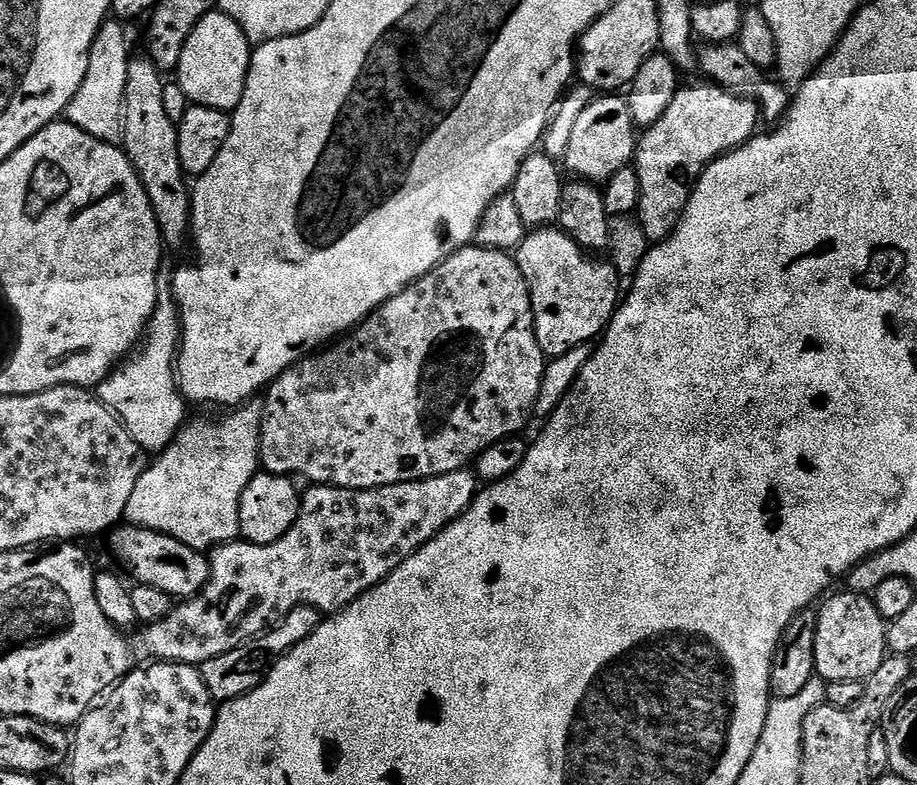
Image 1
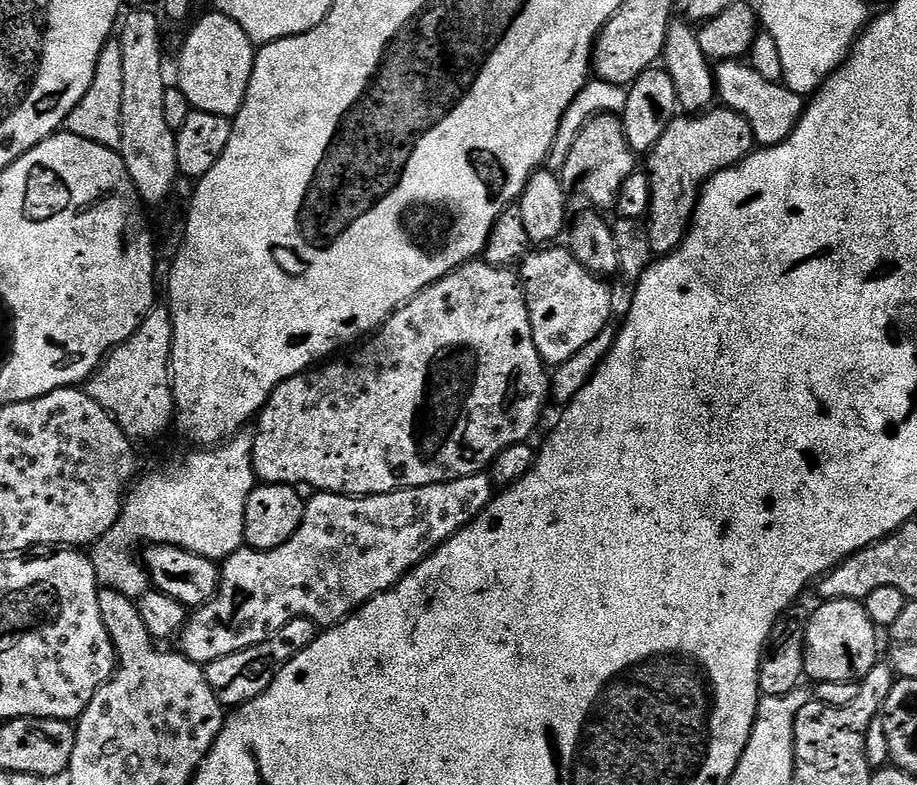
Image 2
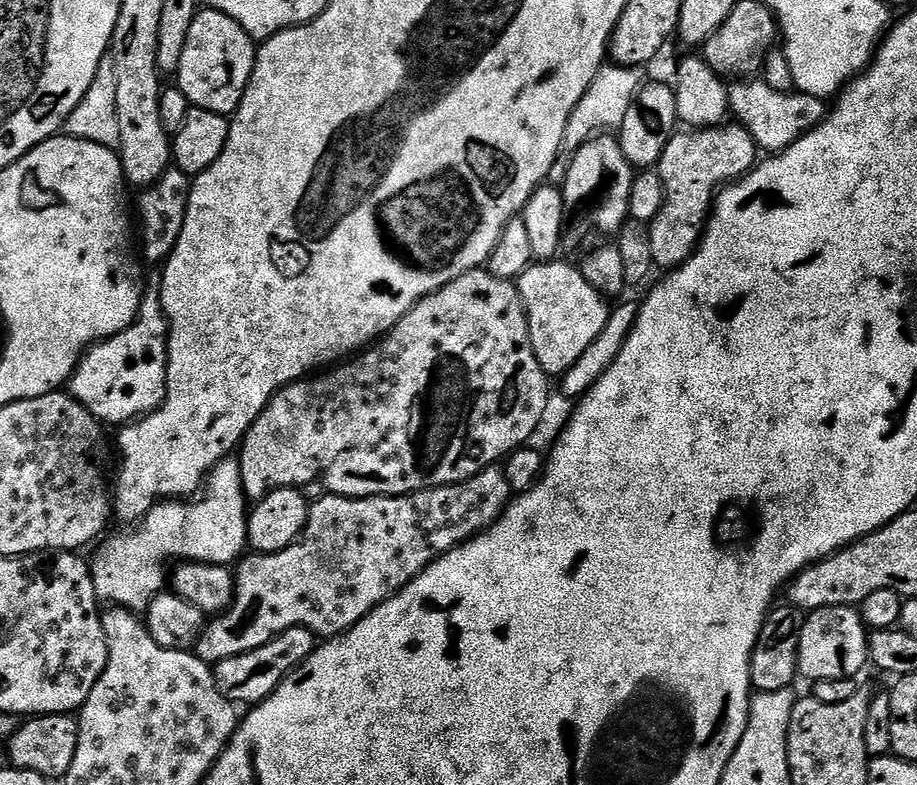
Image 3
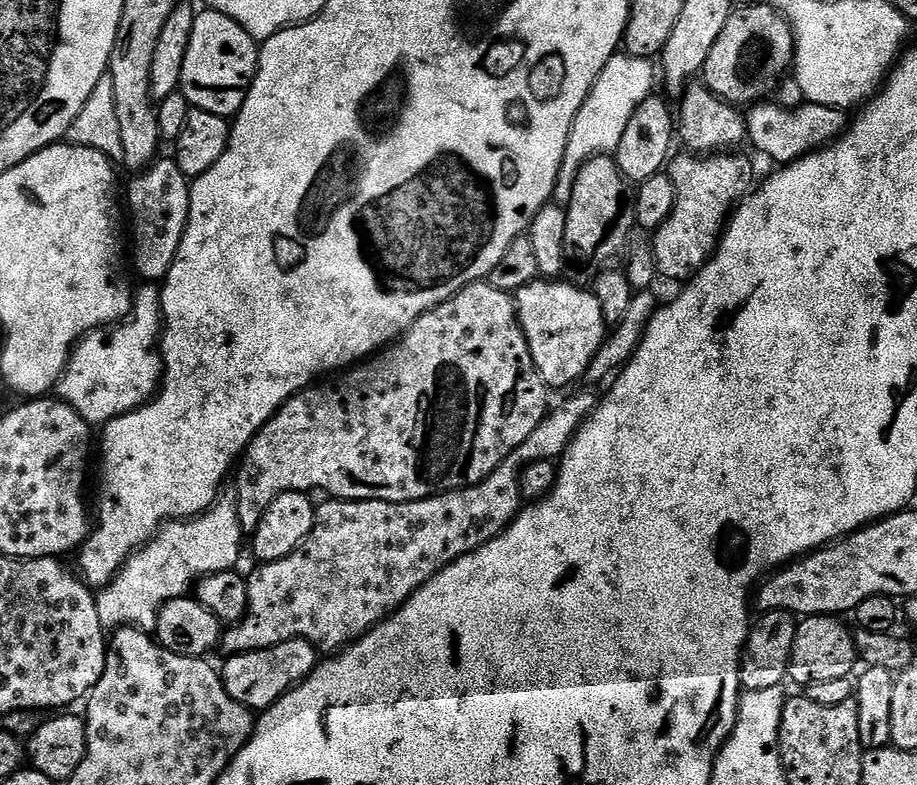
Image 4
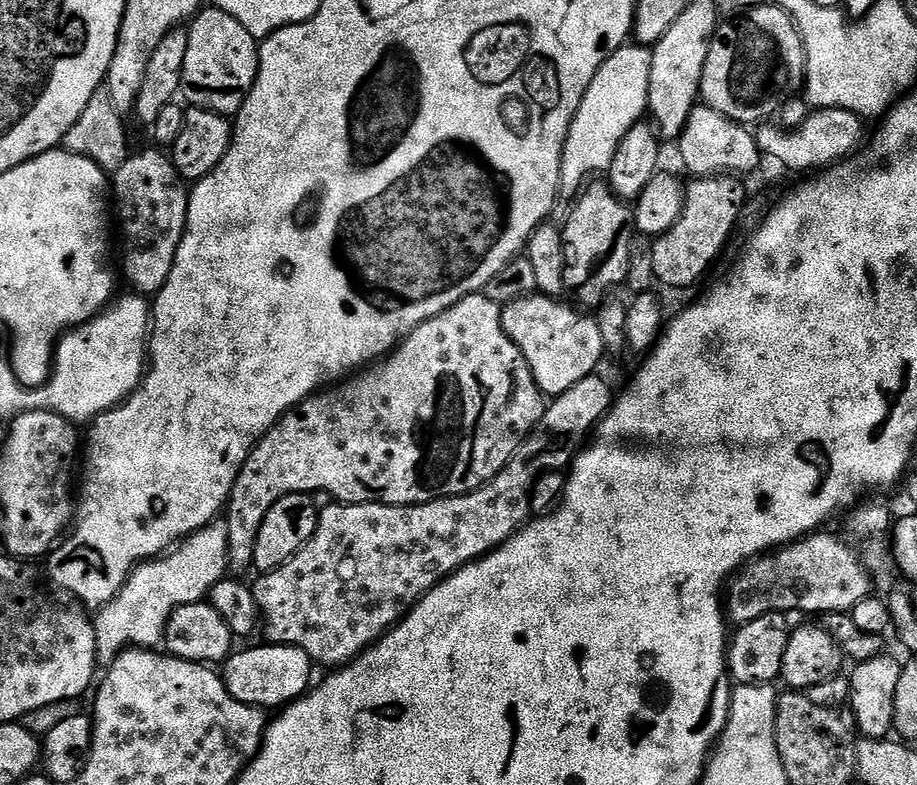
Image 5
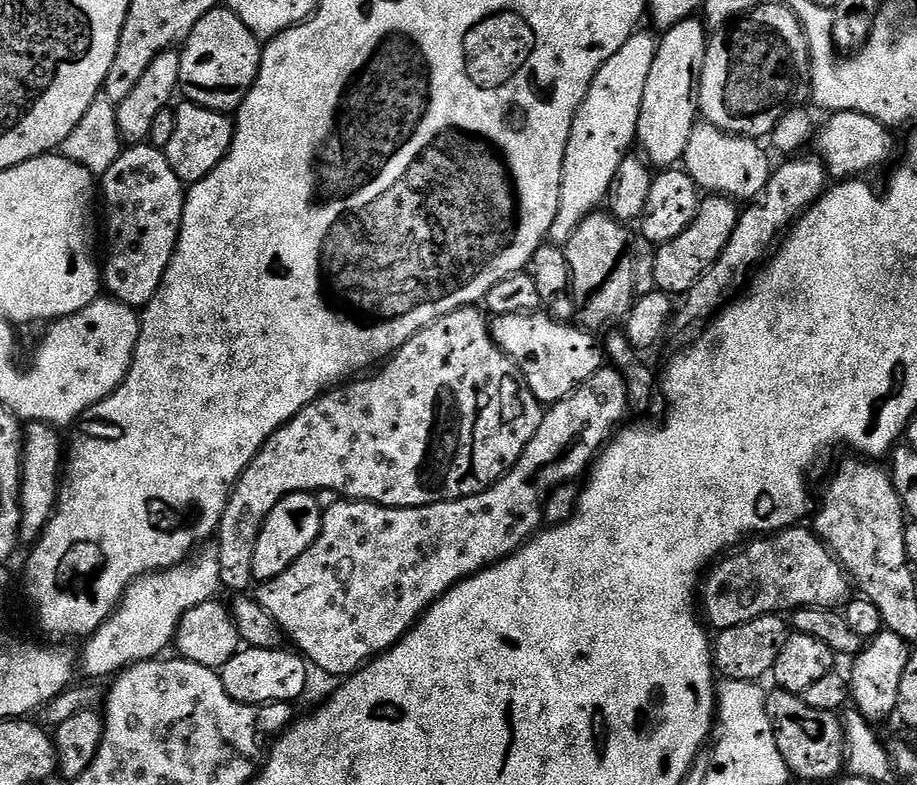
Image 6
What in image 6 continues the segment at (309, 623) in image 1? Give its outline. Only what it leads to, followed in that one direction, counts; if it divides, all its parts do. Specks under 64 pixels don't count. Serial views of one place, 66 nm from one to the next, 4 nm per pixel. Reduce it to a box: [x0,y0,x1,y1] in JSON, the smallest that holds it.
[219,647,310,704]

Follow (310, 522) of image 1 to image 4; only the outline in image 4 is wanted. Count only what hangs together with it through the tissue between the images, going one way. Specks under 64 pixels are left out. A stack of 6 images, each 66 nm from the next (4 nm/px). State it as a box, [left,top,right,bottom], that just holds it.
[222,392,598,654]

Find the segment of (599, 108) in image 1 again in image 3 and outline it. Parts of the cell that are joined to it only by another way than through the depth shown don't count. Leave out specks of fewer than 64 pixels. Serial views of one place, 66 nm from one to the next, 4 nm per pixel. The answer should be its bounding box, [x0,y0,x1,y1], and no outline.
[562,134,634,238]

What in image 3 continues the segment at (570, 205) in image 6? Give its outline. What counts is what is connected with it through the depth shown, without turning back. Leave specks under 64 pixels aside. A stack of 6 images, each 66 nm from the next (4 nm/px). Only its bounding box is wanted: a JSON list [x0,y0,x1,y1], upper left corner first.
[548,66,642,185]

